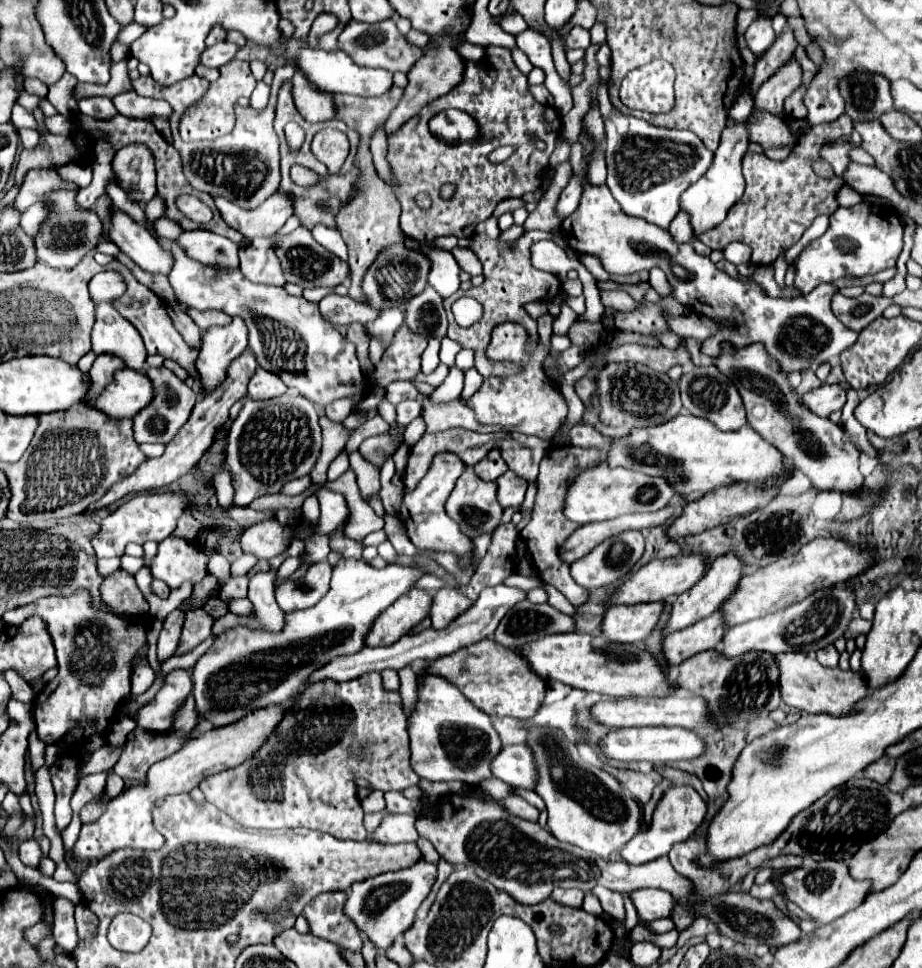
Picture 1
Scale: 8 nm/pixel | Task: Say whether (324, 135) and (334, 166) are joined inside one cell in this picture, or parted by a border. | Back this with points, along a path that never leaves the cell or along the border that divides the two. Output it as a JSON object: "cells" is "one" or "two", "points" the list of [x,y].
{"cells":"one","points":[[333,148]]}

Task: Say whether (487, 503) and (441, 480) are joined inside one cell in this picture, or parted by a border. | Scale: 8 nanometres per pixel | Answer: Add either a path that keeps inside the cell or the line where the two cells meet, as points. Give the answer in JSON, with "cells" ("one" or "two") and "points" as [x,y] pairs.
{"cells":"two","points":[[467,466],[466,471],[458,477],[454,490],[450,497],[448,497],[445,510],[448,517],[456,521],[460,525],[460,529],[473,540]]}

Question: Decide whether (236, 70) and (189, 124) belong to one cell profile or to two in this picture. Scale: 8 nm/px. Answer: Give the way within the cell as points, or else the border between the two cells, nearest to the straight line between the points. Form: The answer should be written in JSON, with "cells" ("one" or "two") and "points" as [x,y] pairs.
{"cells":"one","points":[[214,97]]}

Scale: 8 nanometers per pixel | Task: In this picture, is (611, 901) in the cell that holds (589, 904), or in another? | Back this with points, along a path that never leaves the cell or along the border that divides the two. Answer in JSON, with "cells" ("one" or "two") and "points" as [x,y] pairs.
{"cells":"two","points":[[592,892],[595,895],[597,895],[598,899],[600,899],[602,908],[605,911],[605,916]]}

